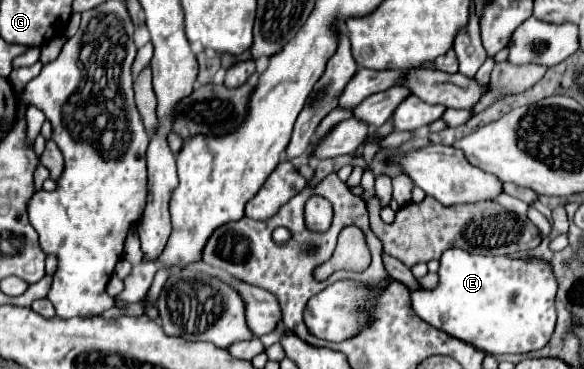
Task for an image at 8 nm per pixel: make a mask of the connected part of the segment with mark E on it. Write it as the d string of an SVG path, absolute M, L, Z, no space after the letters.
M447 249L443 255L441 255L441 267L439 267L439 285L429 291L429 289L419 289L419 291L411 291L411 301L413 301L413 309L415 313L431 323L433 327L441 329L441 331L447 331L447 335L451 337L457 337L481 351L487 351L487 353L527 353L527 351L533 351L533 349L541 349L547 345L553 329L555 329L555 318L557 318L555 308L555 296L557 293L557 283L555 283L555 275L551 271L551 265L547 261L521 261L521 259L511 259L511 257L483 257L483 255L471 255L463 249Z

